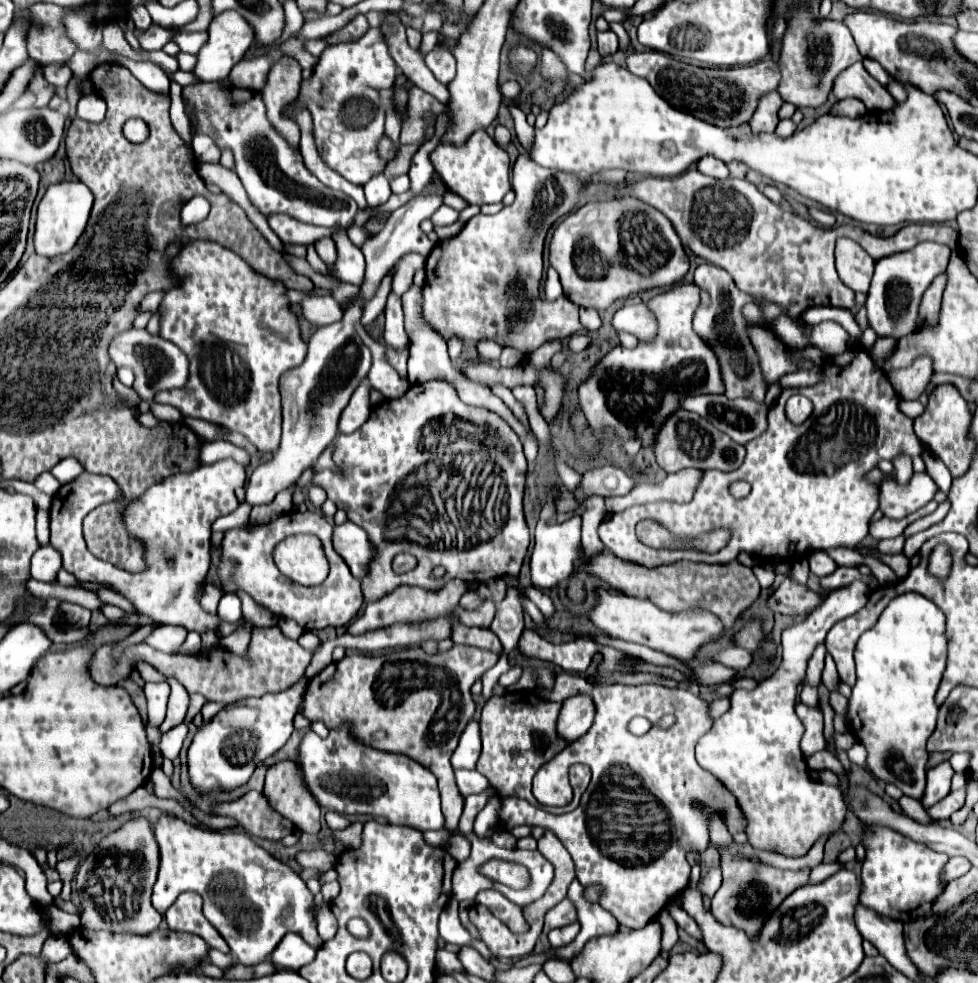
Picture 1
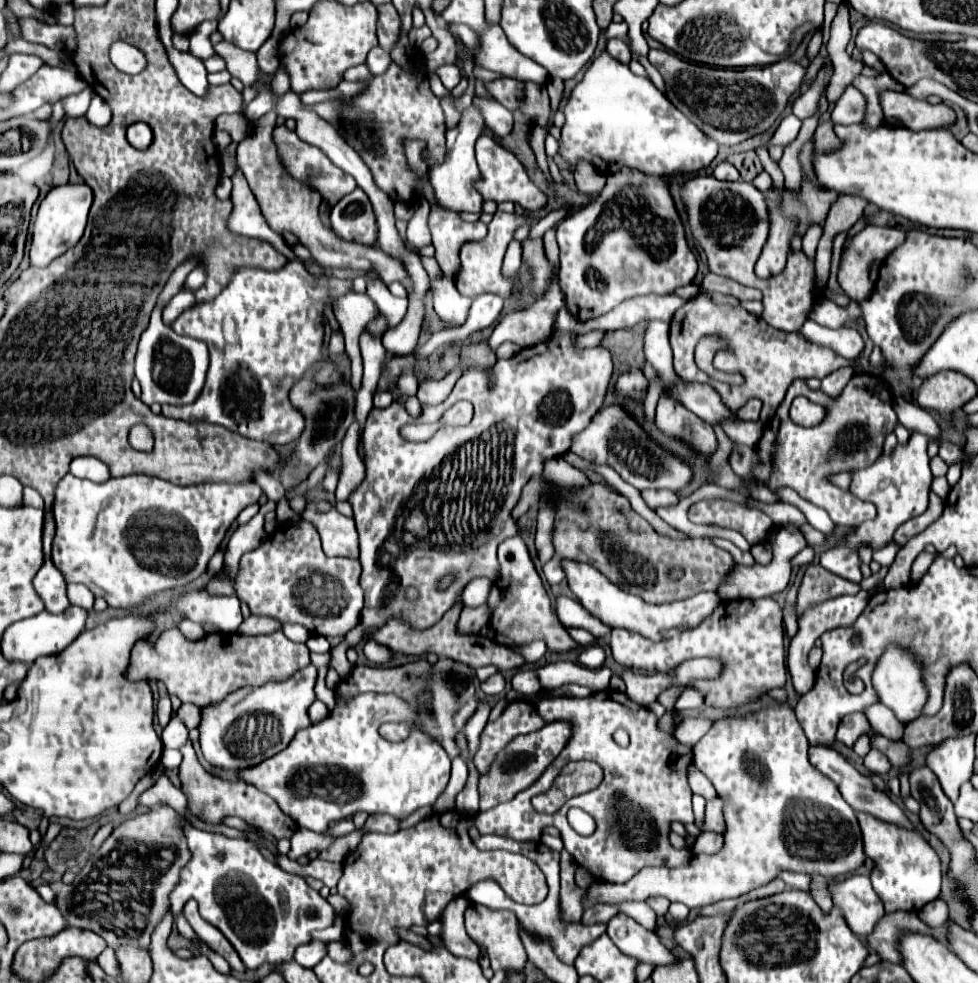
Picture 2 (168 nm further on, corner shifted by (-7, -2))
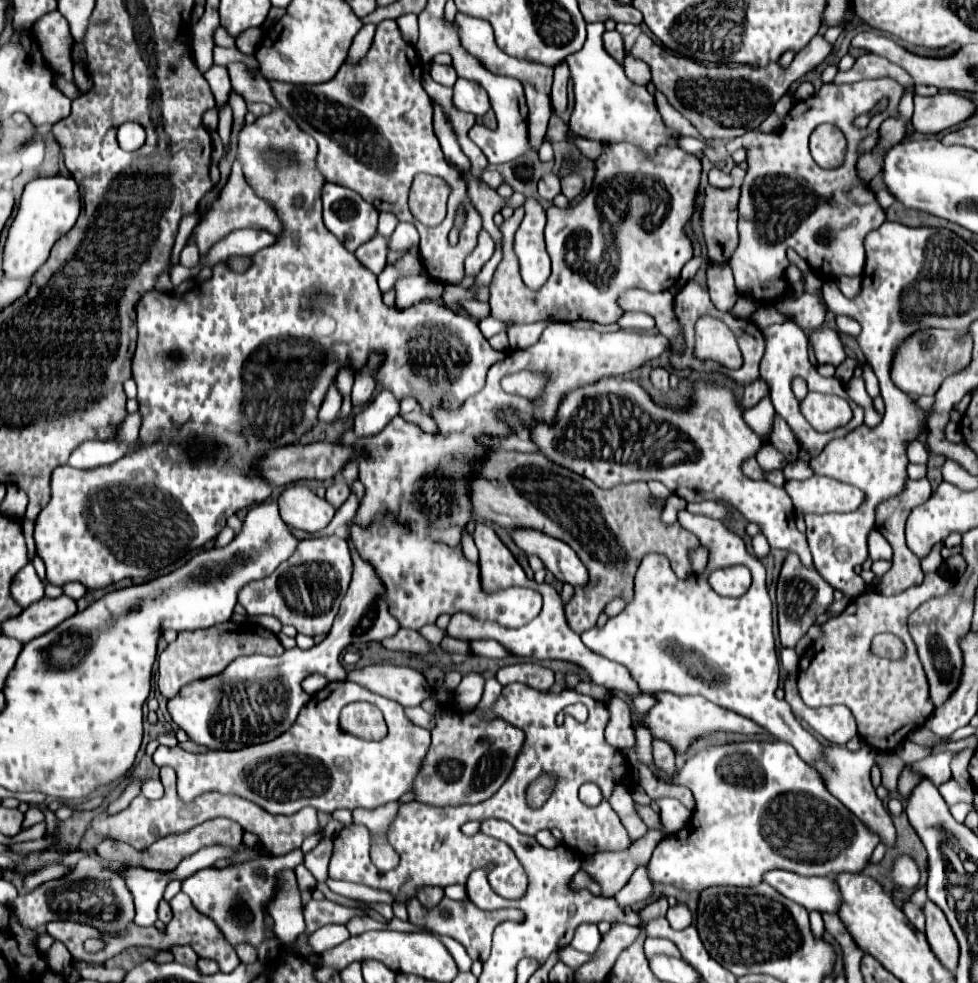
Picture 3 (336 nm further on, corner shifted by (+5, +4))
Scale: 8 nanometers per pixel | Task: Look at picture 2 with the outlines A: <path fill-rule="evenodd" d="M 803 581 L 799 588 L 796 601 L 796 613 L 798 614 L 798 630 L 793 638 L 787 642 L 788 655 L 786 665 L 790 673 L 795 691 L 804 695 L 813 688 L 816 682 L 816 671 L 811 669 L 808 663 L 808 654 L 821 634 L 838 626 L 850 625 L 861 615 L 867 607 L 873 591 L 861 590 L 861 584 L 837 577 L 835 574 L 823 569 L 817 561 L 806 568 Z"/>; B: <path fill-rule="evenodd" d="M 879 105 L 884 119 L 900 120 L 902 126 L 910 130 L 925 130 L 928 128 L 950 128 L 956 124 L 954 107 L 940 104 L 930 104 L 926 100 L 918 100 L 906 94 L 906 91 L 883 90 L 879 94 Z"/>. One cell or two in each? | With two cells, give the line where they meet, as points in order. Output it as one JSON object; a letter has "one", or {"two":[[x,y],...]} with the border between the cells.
{"A":{"two":[[860,590],[853,594],[842,594],[810,605],[798,615]]},"B":"one"}

